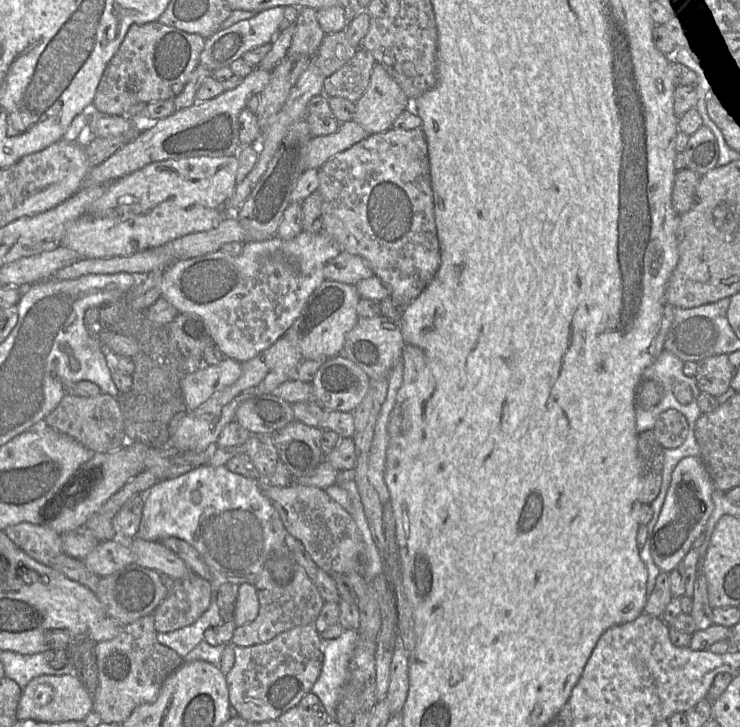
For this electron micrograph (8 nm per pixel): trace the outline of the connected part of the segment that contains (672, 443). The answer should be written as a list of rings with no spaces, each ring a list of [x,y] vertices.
[[[668,409],[658,416],[653,430],[663,448],[675,449],[687,438],[687,419],[679,411]]]

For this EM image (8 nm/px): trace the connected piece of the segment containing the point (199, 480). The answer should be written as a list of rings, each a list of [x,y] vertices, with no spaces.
[[[207,463],[176,478],[158,481],[146,492],[136,537],[150,541],[159,541],[167,537],[182,539],[196,549],[209,571],[207,580],[211,585],[211,600],[208,609],[193,624],[172,632],[158,632],[156,637],[160,644],[176,651],[184,662],[205,661],[219,666],[228,644],[211,646],[203,638],[206,629],[223,623],[216,603],[219,586],[225,583],[254,585],[269,554],[285,545],[287,531],[277,510],[262,493],[261,482],[263,481],[233,473],[225,465],[213,467]]]

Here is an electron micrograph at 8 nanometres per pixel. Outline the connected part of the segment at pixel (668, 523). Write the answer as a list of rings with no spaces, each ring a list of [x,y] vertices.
[[[688,456],[678,462],[672,472],[665,501],[652,531],[650,550],[654,562],[661,571],[673,570],[704,532],[714,510],[712,500],[714,490],[713,482],[700,457]]]

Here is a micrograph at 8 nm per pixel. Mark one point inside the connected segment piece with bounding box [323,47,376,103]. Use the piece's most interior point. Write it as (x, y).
(350, 82)

